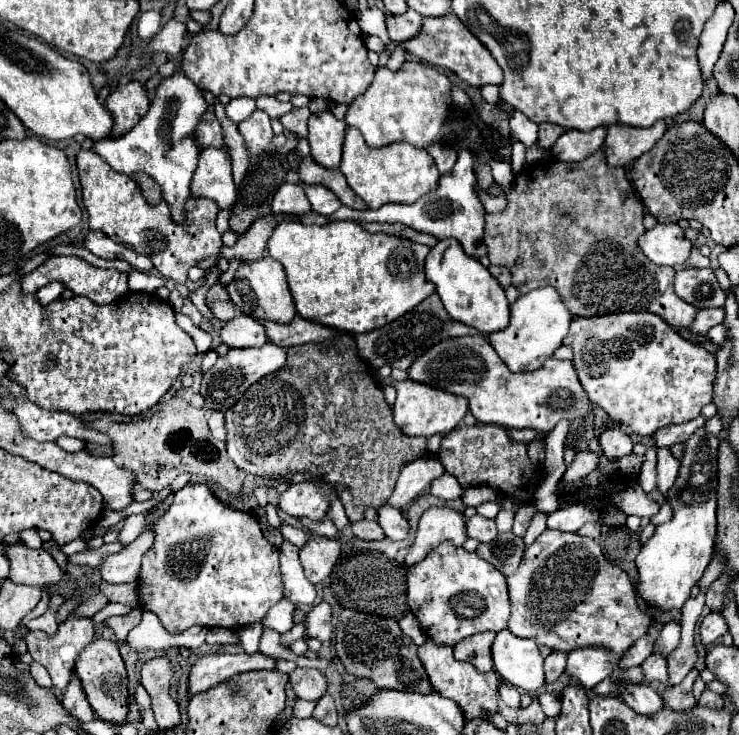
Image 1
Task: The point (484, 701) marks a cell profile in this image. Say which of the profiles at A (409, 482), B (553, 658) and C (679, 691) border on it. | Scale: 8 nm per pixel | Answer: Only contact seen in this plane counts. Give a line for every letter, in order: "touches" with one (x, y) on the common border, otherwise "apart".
A: apart
B: apart
C: apart

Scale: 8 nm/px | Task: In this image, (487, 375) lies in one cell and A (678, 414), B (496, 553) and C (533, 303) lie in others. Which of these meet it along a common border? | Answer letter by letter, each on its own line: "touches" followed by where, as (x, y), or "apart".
A: touches (581, 383)
B: apart
C: touches (505, 363)

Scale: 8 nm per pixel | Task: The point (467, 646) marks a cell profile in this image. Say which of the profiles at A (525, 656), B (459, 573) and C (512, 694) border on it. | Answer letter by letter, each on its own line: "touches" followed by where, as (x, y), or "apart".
A: touches (490, 650)
B: touches (472, 635)
C: apart

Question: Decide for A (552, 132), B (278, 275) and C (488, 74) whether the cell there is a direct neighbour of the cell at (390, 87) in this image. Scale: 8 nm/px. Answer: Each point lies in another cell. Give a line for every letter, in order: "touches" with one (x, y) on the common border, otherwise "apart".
A: apart
B: apart
C: touches (427, 63)

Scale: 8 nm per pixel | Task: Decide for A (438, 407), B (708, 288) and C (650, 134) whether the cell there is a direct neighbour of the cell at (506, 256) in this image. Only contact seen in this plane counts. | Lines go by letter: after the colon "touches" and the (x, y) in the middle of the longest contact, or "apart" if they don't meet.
A: apart
B: touches (679, 296)
C: touches (607, 162)

